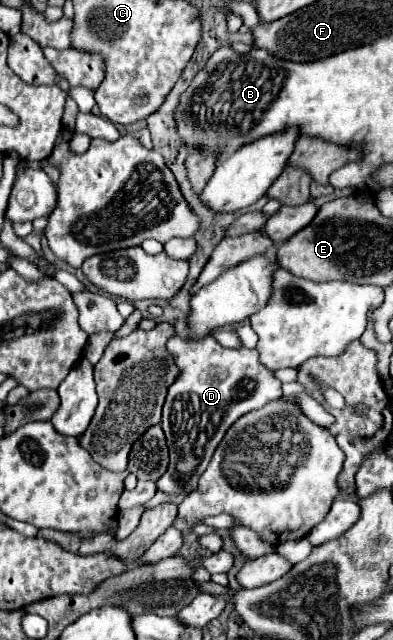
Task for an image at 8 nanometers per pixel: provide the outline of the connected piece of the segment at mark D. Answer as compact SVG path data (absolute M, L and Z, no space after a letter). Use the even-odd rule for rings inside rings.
M212 336L196 342L172 338L168 350L176 356L180 376L170 386L164 402L162 430L170 448L170 466L156 484L162 492L192 492L226 430L240 416L278 400L282 382L258 360L256 350L224 348ZM244 380L250 380L250 392L240 392Z

